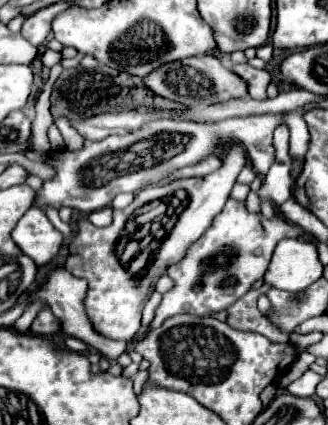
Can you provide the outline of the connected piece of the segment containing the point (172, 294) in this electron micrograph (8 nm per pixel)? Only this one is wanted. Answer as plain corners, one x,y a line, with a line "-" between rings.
230,198
210,230
206,230
202,238
186,250
178,264
168,268
168,276
176,286
164,294
150,328
158,328
166,318
176,314
208,316
224,310
242,298
258,278
262,278
276,244
282,238
298,238
302,232
304,230
298,224
282,218
280,212
274,212
274,216
268,220
260,212
248,212
244,202

